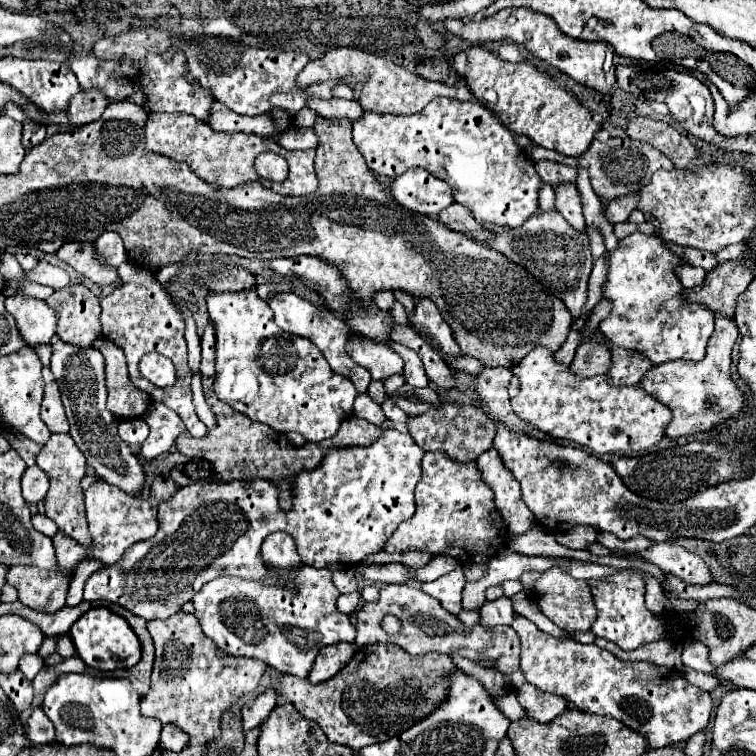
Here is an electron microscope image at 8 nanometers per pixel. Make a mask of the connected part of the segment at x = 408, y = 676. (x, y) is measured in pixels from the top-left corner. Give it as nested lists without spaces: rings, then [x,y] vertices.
[[[371,645],[357,649],[347,667],[343,667],[335,677],[319,685],[299,681],[295,675],[281,675],[281,693],[295,705],[295,709],[303,717],[319,723],[319,727],[333,743],[345,745],[349,749],[363,749],[367,745],[387,741],[431,715],[431,711],[435,711],[435,707],[439,707],[443,699],[447,699],[447,689],[451,687],[447,675],[455,669],[457,667],[449,655],[427,653],[421,657],[411,657],[395,645]]]

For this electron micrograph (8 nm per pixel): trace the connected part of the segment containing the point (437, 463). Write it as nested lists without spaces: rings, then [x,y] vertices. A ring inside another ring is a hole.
[[[429,451],[423,455],[423,475],[421,481],[415,487],[415,503],[417,511],[411,519],[403,521],[391,539],[383,545],[383,551],[387,553],[407,553],[407,551],[427,551],[431,555],[447,555],[457,559],[461,565],[487,565],[495,551],[503,551],[509,541],[507,525],[503,523],[503,517],[499,515],[495,507],[495,495],[487,483],[483,483],[483,477],[475,469],[475,461],[459,463],[451,459],[445,451]]]

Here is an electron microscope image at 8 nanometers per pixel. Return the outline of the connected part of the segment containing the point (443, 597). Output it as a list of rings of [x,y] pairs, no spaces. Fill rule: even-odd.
[[[457,567],[455,571],[439,577],[437,581],[421,585],[423,591],[427,591],[431,597],[439,599],[441,605],[447,611],[451,611],[451,613],[459,613],[463,609],[463,605],[461,605],[461,591],[463,591],[463,587],[465,587],[463,567]]]

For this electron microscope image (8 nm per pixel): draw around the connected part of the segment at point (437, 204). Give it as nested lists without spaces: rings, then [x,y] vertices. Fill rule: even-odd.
[[[409,169],[391,183],[393,197],[407,209],[437,217],[445,207],[455,203],[451,187],[433,177],[427,169]]]

